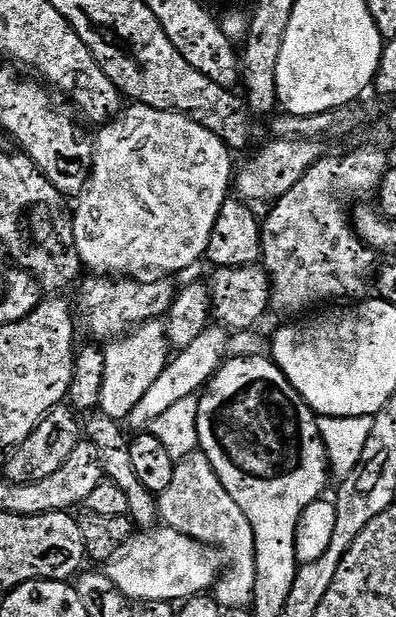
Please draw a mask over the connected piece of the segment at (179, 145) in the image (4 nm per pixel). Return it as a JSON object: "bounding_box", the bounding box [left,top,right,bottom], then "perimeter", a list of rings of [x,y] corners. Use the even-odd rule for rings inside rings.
{"bounding_box":[73,103,232,279],"perimeter":[[[137,103],[129,106],[130,114],[119,116],[117,119],[105,124],[101,131],[102,134],[96,138],[94,146],[94,167],[90,173],[90,179],[86,184],[81,196],[77,198],[73,206],[73,218],[75,227],[76,251],[82,260],[83,266],[87,270],[94,272],[94,275],[109,275],[114,279],[146,279],[154,275],[174,275],[181,269],[186,269],[189,265],[194,265],[198,260],[207,256],[210,236],[213,233],[213,227],[217,223],[217,217],[220,215],[222,205],[225,204],[228,194],[232,189],[232,173],[230,177],[230,157],[231,150],[227,148],[225,142],[221,141],[208,127],[196,123],[189,115],[185,113],[169,113],[153,109],[147,105]],[[122,257],[127,257],[131,265],[125,265]]]}

